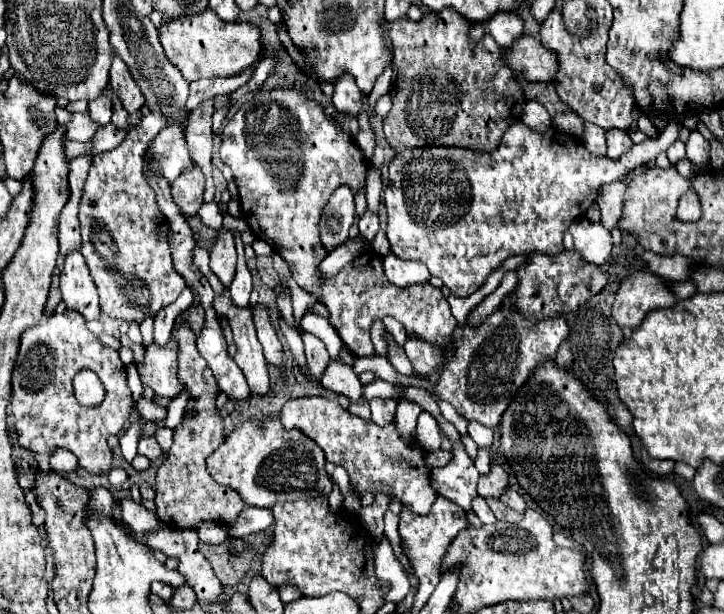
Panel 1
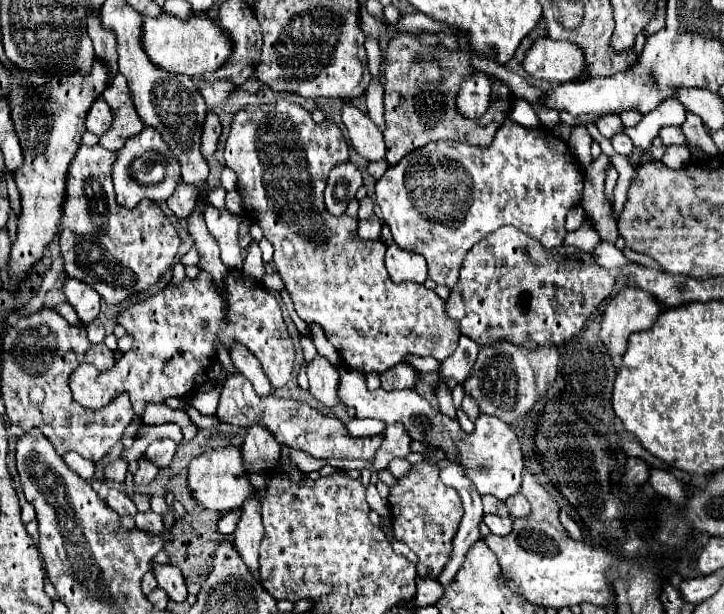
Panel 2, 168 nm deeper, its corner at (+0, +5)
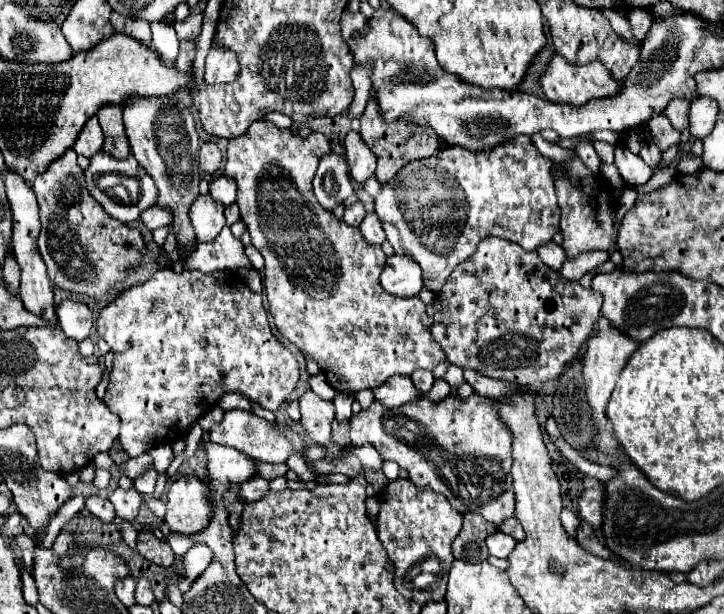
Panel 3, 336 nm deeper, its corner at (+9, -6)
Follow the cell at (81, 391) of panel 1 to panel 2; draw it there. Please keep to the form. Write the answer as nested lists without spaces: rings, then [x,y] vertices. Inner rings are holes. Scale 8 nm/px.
[[[230,269],[224,277],[224,289],[226,289],[226,297],[222,297],[222,293],[214,285],[210,273],[200,271],[196,279],[184,277],[182,283],[166,285],[158,295],[150,295],[144,301],[134,303],[134,305],[126,307],[124,311],[120,311],[116,315],[116,323],[122,325],[126,329],[126,333],[134,337],[130,351],[124,353],[122,359],[110,371],[100,372],[94,365],[80,365],[70,375],[70,389],[72,389],[74,401],[78,401],[80,405],[84,405],[88,409],[102,409],[104,401],[118,397],[118,393],[128,393],[134,413],[138,417],[142,417],[148,403],[164,403],[168,397],[182,399],[186,395],[192,395],[196,389],[196,375],[208,371],[210,363],[218,355],[218,347],[222,345],[230,353],[234,343],[244,345],[250,353],[254,353],[254,357],[258,357],[258,361],[274,389],[284,387],[292,377],[296,349],[288,335],[278,301],[274,299],[274,295],[268,293],[268,289],[260,281],[250,279],[242,271],[234,273]]]

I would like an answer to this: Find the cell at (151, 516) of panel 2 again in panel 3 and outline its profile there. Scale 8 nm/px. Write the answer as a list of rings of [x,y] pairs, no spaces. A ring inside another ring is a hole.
[[[141,530],[137,534],[137,552],[143,554],[149,562],[159,564],[159,566],[171,566],[175,560],[171,546],[147,530]]]

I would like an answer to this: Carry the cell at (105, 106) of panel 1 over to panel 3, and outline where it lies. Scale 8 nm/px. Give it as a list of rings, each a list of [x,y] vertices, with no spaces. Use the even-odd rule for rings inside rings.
[[[93,116],[85,126],[83,130],[79,132],[75,144],[73,144],[73,150],[81,156],[87,156],[91,158],[93,154],[97,154],[101,150],[101,140],[103,140],[103,132],[101,132],[101,126],[99,126],[99,120],[97,116]]]

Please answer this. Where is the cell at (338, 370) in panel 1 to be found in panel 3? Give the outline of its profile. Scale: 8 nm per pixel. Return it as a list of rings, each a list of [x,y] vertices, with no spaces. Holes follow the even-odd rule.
[[[471,394],[467,400],[459,400],[457,396],[449,396],[441,404],[429,404],[429,400],[421,400],[419,406],[413,404],[413,410],[397,410],[397,416],[375,400],[369,408],[349,418],[349,428],[351,442],[355,446],[373,442],[373,446],[381,452],[385,460],[393,460],[401,468],[407,468],[409,478],[417,486],[429,486],[437,494],[443,494],[461,514],[477,512],[495,526],[499,526],[503,518],[513,516],[515,498],[511,478],[511,436],[509,430],[499,424],[497,410],[489,398]]]

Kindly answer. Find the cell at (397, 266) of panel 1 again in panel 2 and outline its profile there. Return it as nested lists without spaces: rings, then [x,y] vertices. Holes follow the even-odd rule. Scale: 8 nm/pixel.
[[[390,245],[386,251],[386,269],[394,283],[426,281],[426,259],[418,257],[418,253],[410,253],[408,249],[398,249],[398,245]]]

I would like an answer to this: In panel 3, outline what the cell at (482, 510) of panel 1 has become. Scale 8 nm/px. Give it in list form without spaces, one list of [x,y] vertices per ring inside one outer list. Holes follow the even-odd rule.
[[[497,530],[493,536],[489,536],[489,538],[485,540],[485,544],[487,544],[487,548],[489,548],[489,554],[493,554],[493,556],[497,556],[497,558],[507,558],[509,552],[513,550],[515,540],[513,540],[511,536],[507,536],[507,534],[503,534],[503,532]]]

